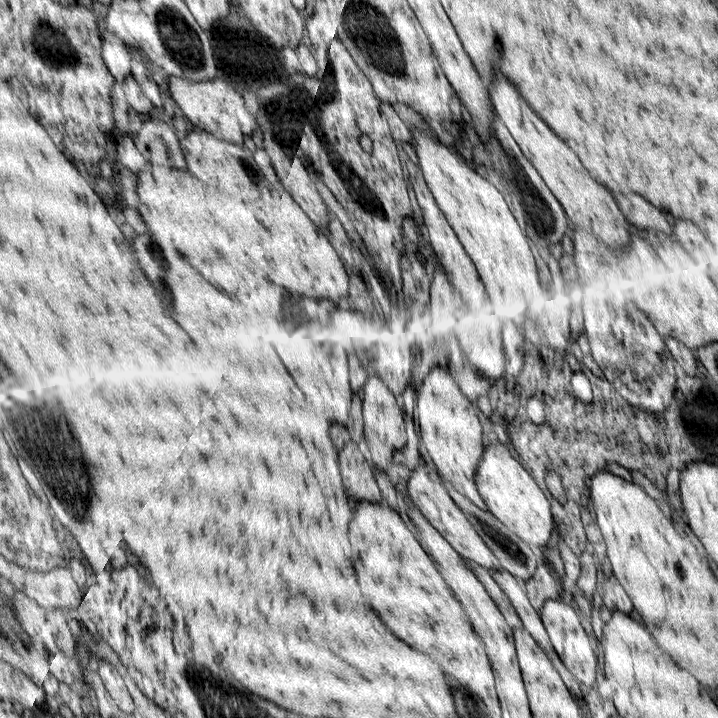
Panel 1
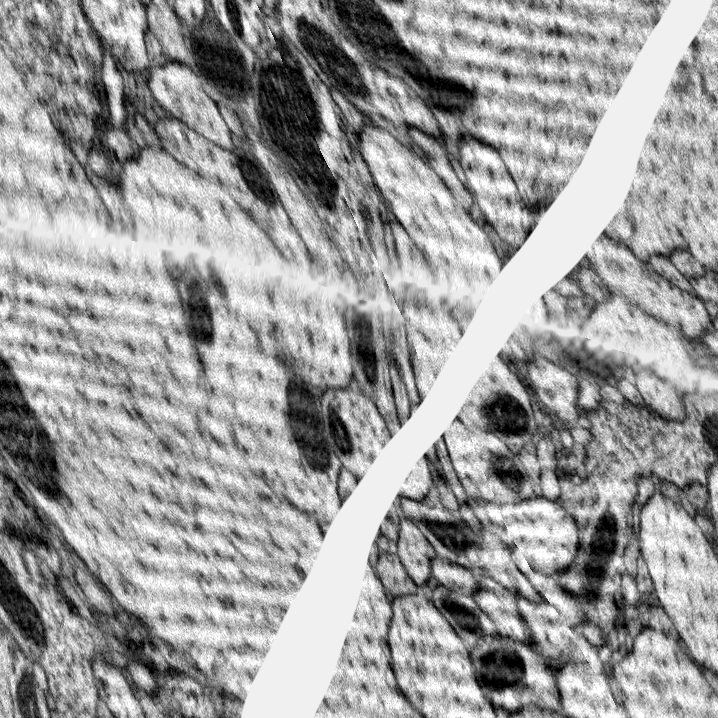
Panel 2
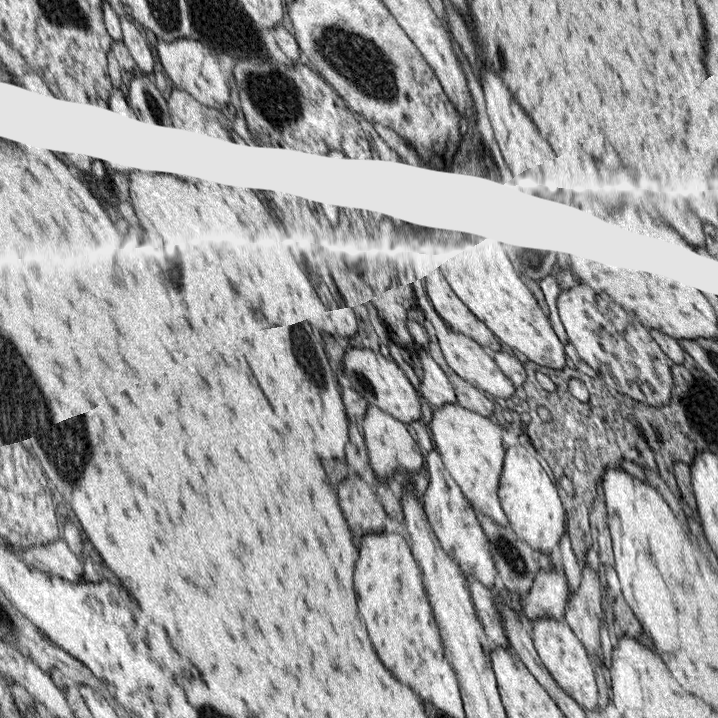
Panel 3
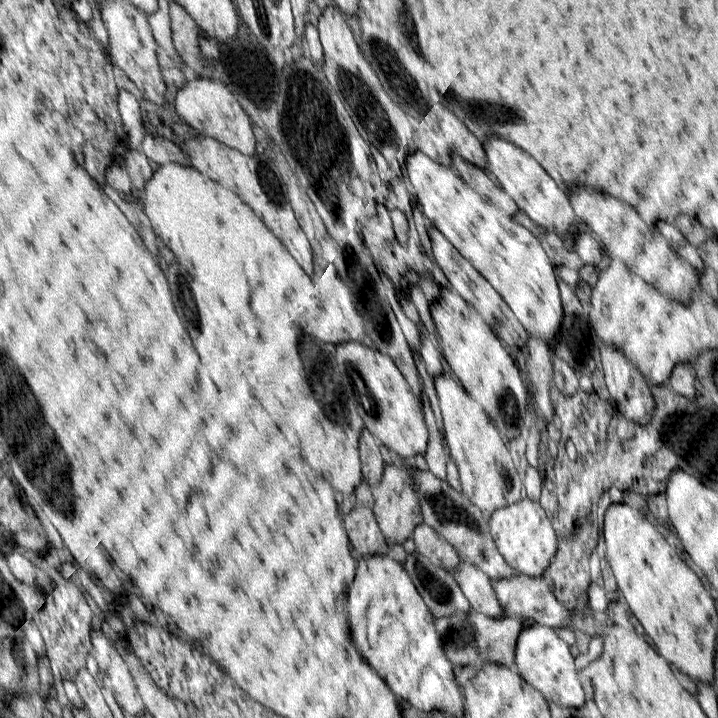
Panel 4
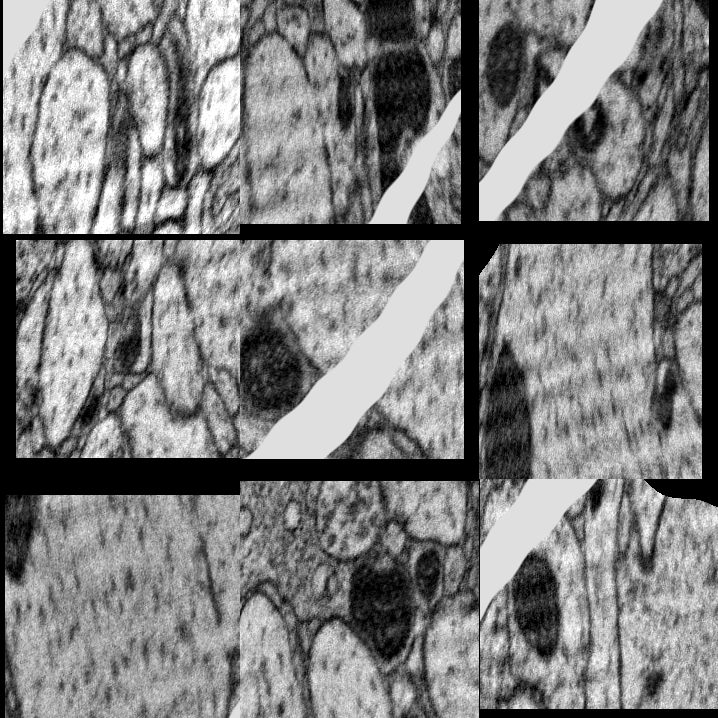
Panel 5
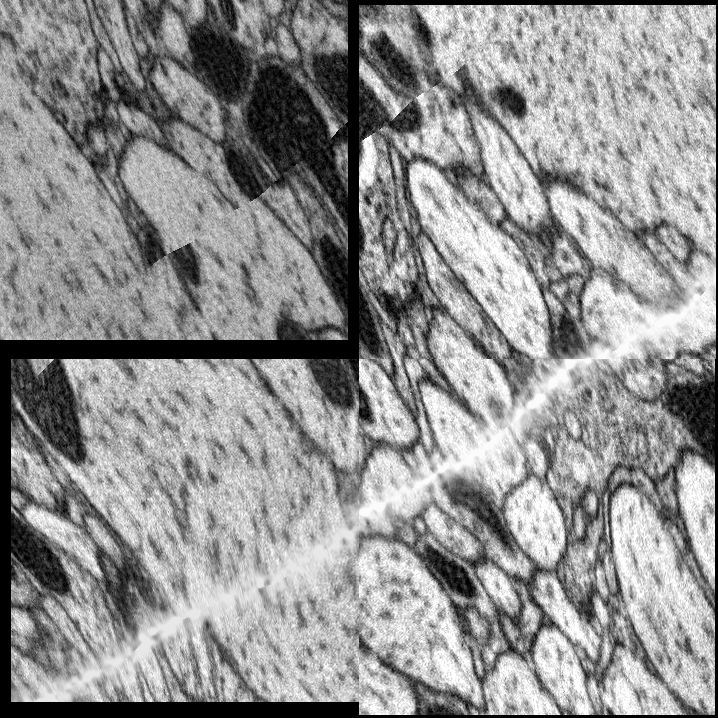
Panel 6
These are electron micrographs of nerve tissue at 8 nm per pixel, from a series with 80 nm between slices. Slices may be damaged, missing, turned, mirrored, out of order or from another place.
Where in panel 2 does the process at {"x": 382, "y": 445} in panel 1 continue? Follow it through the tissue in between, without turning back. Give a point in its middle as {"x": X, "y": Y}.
{"x": 413, "y": 550}

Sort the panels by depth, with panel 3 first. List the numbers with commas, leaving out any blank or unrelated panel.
3, 1, 5, 6, 4, 2

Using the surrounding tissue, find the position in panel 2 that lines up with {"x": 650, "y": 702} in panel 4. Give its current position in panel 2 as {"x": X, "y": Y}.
{"x": 676, "y": 698}

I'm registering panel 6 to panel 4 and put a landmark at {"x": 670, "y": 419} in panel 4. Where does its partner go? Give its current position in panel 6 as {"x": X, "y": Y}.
{"x": 680, "y": 397}

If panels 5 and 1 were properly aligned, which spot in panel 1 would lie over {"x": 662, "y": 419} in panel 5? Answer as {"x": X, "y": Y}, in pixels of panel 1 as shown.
{"x": 172, "y": 305}

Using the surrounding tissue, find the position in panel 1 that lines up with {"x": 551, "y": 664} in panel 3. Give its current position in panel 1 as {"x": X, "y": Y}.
{"x": 557, "y": 638}

